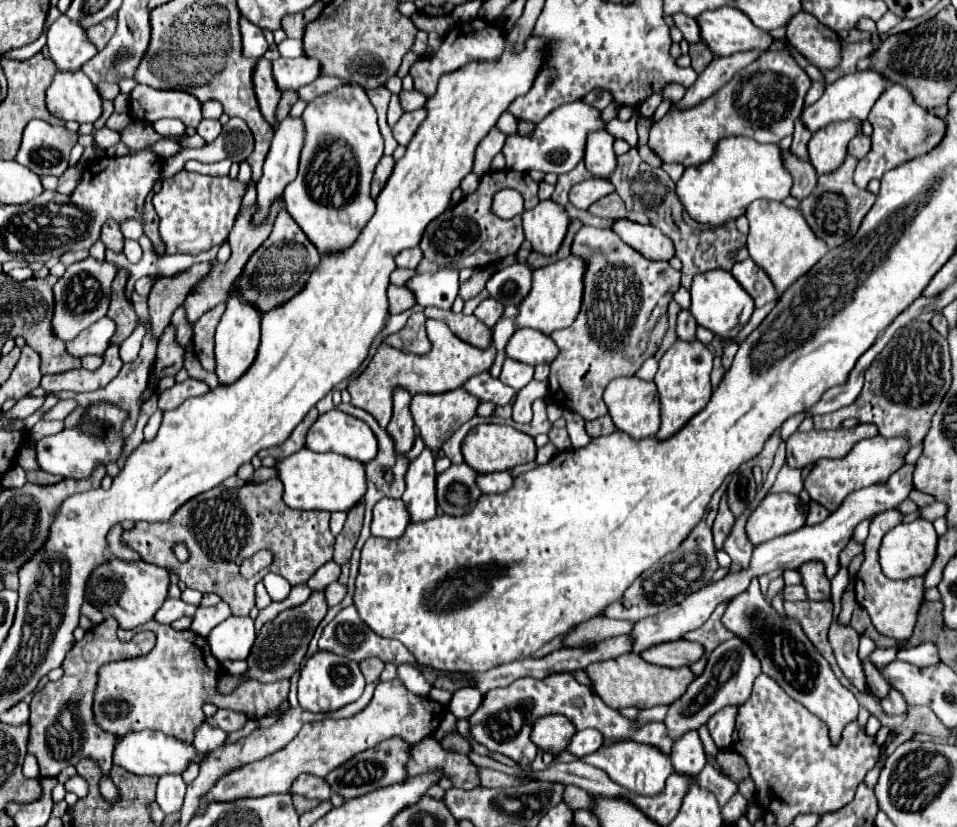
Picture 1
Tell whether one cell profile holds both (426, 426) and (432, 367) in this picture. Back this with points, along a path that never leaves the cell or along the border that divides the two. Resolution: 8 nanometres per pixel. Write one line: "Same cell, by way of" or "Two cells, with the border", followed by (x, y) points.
Two cells, with the border (412, 396), (418, 394), (445, 394), (449, 391), (454, 391), (462, 388)

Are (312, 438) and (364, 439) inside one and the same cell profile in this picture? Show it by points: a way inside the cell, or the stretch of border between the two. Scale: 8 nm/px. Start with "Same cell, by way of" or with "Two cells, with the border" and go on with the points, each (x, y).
Same cell, by way of (343, 440)

